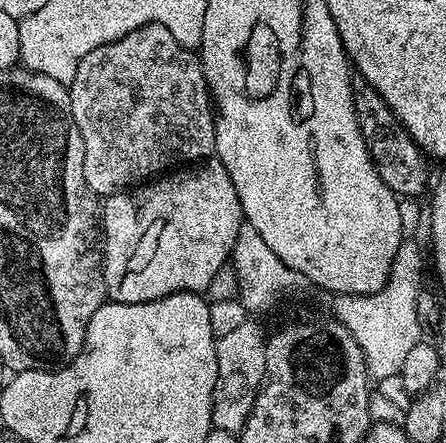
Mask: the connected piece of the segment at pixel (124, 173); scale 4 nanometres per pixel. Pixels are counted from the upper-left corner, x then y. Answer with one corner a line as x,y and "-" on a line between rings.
148,24
139,30
131,30
131,34
119,38
115,42
107,42
95,50
91,50
91,54
87,54
87,58
83,58
83,62
79,62
79,70
75,70
75,78
67,87
73,121
75,126
79,126
79,134
83,138
83,178
87,178
87,186
98,198
114,196
115,193
124,192
140,185
166,170
173,170
178,166
188,165
190,162
200,162
214,155
215,126
217,125
215,108
211,103
209,85
205,83
200,59
190,49
175,42
175,34
171,34
171,30
167,30
167,26

